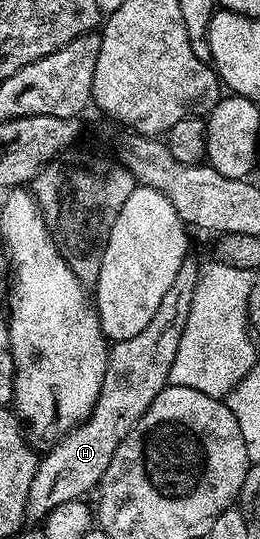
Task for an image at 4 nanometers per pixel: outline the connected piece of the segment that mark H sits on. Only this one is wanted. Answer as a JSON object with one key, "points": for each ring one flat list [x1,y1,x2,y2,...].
{"points":[[187,258,183,266,179,266,179,274,175,274,175,282,163,294,163,302,159,302,159,310,155,310,155,318,135,334,135,338,118,340,110,347,109,365,107,374,103,374,103,386,91,414,78,428,72,428,70,432,58,440,56,444,48,449,46,456,42,455,37,462,37,473,31,478,31,494,27,498,25,507,28,519,37,522,44,521,55,506,63,506,63,502,80,500,88,497,100,484,107,466,111,466,111,458,115,458,115,450,119,450,119,442,131,434,135,422,143,418,143,414,155,402,158,394,169,384,171,374,171,362,175,362,175,350,179,350,179,338,183,338,183,326,187,326,187,314,191,314,191,298,195,298,195,286,200,278,202,269,197,268,193,258]]}

